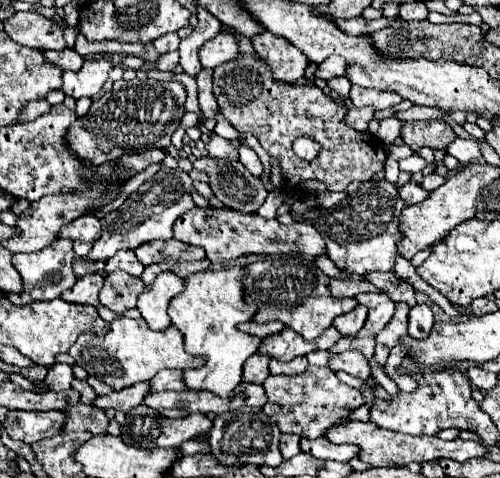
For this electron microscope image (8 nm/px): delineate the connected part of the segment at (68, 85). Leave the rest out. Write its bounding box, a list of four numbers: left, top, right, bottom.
[62,58,114,100]

